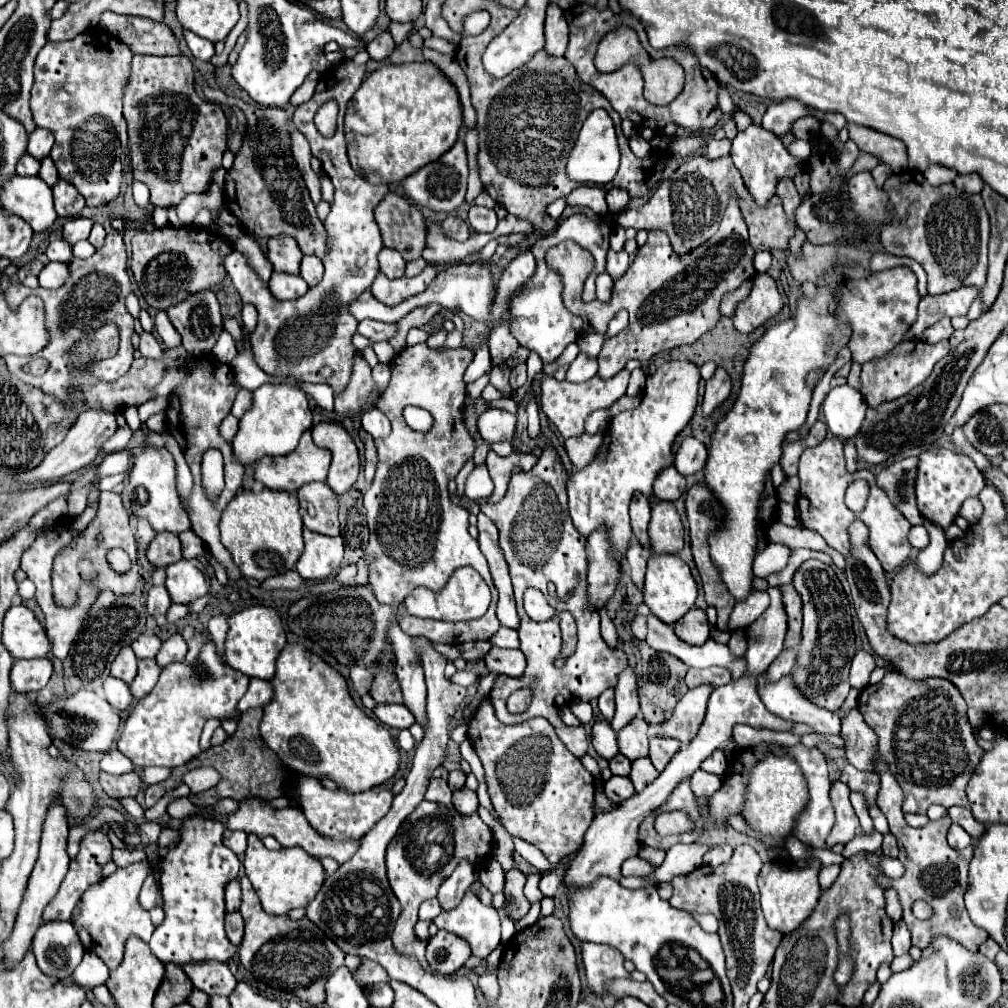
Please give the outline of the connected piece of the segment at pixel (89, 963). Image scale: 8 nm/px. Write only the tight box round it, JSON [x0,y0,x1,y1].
[70,952,110,990]

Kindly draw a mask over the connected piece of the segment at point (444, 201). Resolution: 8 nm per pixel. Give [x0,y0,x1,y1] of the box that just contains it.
[400,140,468,212]

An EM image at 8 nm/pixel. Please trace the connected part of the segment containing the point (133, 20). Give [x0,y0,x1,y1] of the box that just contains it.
[100,12,180,56]

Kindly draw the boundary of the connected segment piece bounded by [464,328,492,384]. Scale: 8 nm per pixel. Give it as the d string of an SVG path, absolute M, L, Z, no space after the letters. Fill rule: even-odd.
M486 328L486 334L484 334L484 340L480 344L480 348L474 352L474 360L470 362L468 370L466 370L466 384L474 382L476 378L488 374L492 370L492 358L490 358L490 352L488 352L488 344L486 344L486 338L490 334L490 328Z

